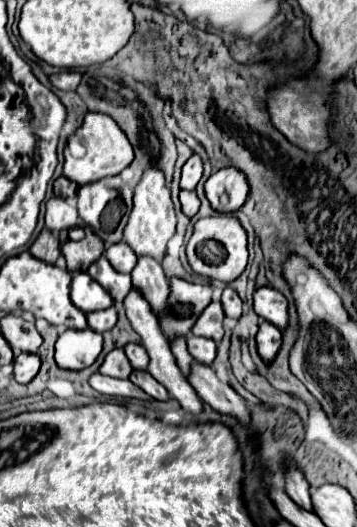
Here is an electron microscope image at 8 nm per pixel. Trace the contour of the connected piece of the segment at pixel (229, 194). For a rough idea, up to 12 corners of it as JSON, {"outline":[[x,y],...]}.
{"outline":[[227,167],[205,183],[219,213],[237,211],[249,193],[245,175]]}

